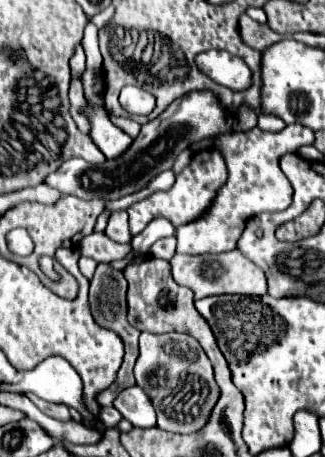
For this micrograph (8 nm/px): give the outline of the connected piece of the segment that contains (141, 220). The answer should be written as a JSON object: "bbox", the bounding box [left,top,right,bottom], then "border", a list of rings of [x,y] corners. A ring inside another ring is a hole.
{"bbox":[129,148,227,236],"border":[[[207,148],[207,150],[195,152],[189,166],[185,166],[179,172],[177,182],[173,184],[171,190],[155,192],[147,200],[137,202],[129,208],[129,226],[131,226],[133,236],[139,234],[157,216],[167,218],[173,226],[181,226],[181,224],[187,224],[189,220],[195,220],[197,216],[201,216],[209,208],[209,204],[213,202],[213,196],[217,194],[219,186],[225,180],[227,180],[227,166],[225,166],[223,154],[217,148]]]}

